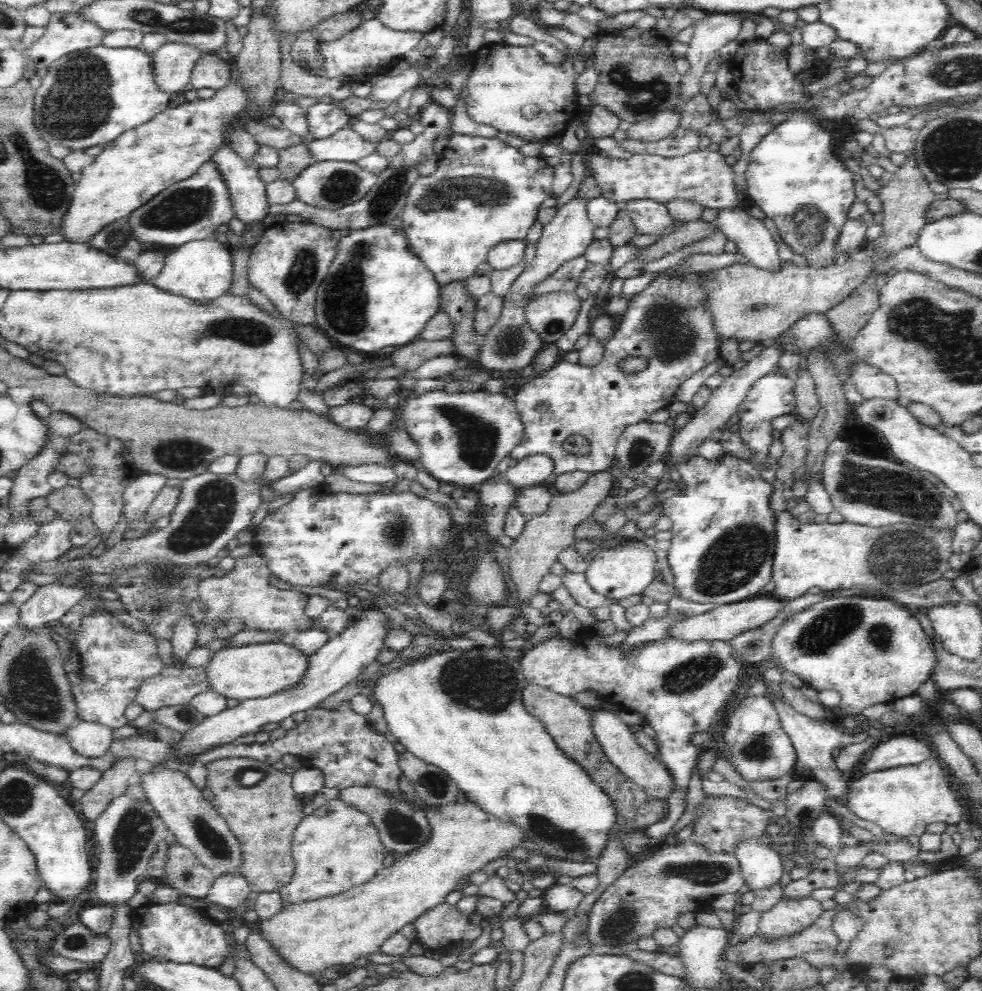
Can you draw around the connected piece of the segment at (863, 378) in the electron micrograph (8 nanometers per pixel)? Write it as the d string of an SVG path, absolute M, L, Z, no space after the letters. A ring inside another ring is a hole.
M856 361L850 379L862 397L868 400L884 399L897 402L900 397L896 382L888 374L875 370L864 361Z

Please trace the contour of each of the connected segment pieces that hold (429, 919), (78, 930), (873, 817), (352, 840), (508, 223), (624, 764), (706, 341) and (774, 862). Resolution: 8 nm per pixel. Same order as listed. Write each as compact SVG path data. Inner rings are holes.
M437 904L414 920L418 941L432 951L447 952L448 946L460 940L476 940L483 928L472 925L468 914L460 914L454 905Z
M79 920L66 924L64 930L55 936L49 953L62 954L96 968L111 948L112 941L107 932L94 932Z
M917 734L910 737L926 743L930 747L930 756L917 765L907 765L896 769L869 772L860 778L851 779L845 805L862 820L878 824L884 834L892 834L900 839L909 836L921 837L932 822L946 822L948 826L961 821L962 806L958 803L953 780L947 767L935 754L927 738Z
M340 798L327 800L326 804L313 809L310 814L306 814L300 820L300 824L296 826L290 845L293 855L292 861L294 861L294 872L292 872L290 882L281 888L279 893L284 901L292 904L326 899L350 890L352 887L366 884L378 874L378 871L383 867L382 863L384 863L385 858L392 854L382 844L379 830L370 816Z
M455 134L449 141L448 147L444 149L440 156L437 170L430 177L418 180L418 182L414 183L412 188L410 188L407 203L401 215L401 228L406 234L406 241L408 241L408 245L410 245L410 249L412 249L411 251L415 252L420 260L423 260L423 263L426 264L430 272L434 274L435 279L441 286L448 284L448 282L454 282L454 280L465 280L472 276L474 270L476 270L482 262L487 261L487 254L494 246L510 240L525 240L534 224L536 224L539 208L542 207L546 199L553 196L553 174L550 169L546 167L545 160L542 156L525 156L518 148L506 146L496 137L481 138L480 136L469 136L468 134Z
M597 707L591 709L592 727L600 746L606 753L607 759L612 764L615 764L624 776L627 776L638 787L642 787L648 795L660 800L664 803L671 795L674 788L673 776L668 772L668 769L657 757L647 753L634 740L632 727L629 727L625 722L620 720L618 711L603 711Z
M689 273L658 277L646 290L631 298L627 311L622 315L620 326L604 345L602 360L596 366L582 366L562 359L551 370L546 371L544 376L533 378L520 388L515 395L515 407L524 425L524 432L510 456L519 461L534 454L545 454L554 461L553 472L556 476L574 471L590 472L592 475L610 471L616 463L618 439L626 427L646 421L652 412L667 408L675 401L674 395L678 387L704 366L712 364L719 355L720 341L716 339L712 315L706 309L706 293L700 287L698 275ZM626 356L645 356L649 359L648 370L638 374L623 374L618 362ZM576 434L588 440L590 454L587 456L569 454L564 449L566 438Z
M743 840L738 843L735 858L739 861L742 881L754 892L771 889L786 881L783 870L783 857L760 841Z

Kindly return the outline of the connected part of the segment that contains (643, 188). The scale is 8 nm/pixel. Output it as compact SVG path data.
M704 149L678 158L663 158L650 154L634 155L628 160L611 159L606 154L587 156L589 174L598 181L602 197L620 205L630 200L646 198L666 204L673 200L689 200L706 209L744 207L734 188L734 172L720 152Z

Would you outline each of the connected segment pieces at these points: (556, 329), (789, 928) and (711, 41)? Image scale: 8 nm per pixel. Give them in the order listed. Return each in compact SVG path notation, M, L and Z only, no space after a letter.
M553 292L534 297L524 308L524 319L542 342L557 342L572 328L578 312L580 299L576 293Z
M783 896L768 912L762 913L758 920L757 934L768 941L791 937L811 924L814 924L822 914L822 907L811 896L808 898L786 898Z
M710 13L702 20L692 22L693 36L687 44L689 47L685 56L690 70L681 77L680 85L686 99L701 92L700 76L704 74L706 64L716 56L717 50L738 38L746 16L740 13Z

